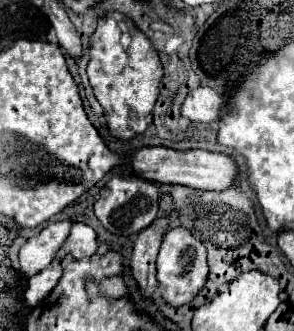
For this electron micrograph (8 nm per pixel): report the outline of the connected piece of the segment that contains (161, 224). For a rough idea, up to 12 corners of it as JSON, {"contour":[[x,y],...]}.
{"contour":[[157,218],[135,238],[129,260],[141,296],[153,296],[155,258],[169,224]]}

